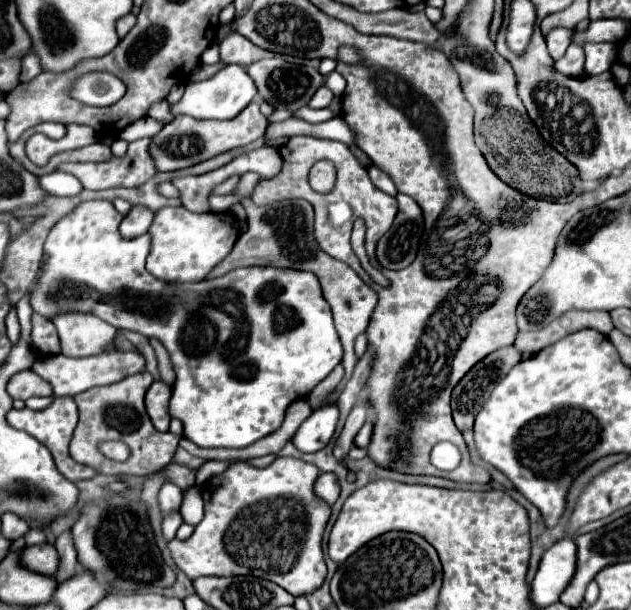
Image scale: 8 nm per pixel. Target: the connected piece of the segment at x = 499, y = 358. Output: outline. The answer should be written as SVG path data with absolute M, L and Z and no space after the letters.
M501 348L501 350L495 350L491 352L485 360L481 360L477 366L473 366L461 380L459 384L453 388L453 396L451 396L451 408L453 408L453 420L455 420L455 426L461 430L469 450L473 452L473 420L477 416L477 412L481 410L483 402L489 398L491 390L495 388L497 382L491 382L491 380L497 380L497 378L503 378L515 364L519 364L523 360L523 354L517 350L517 348Z

